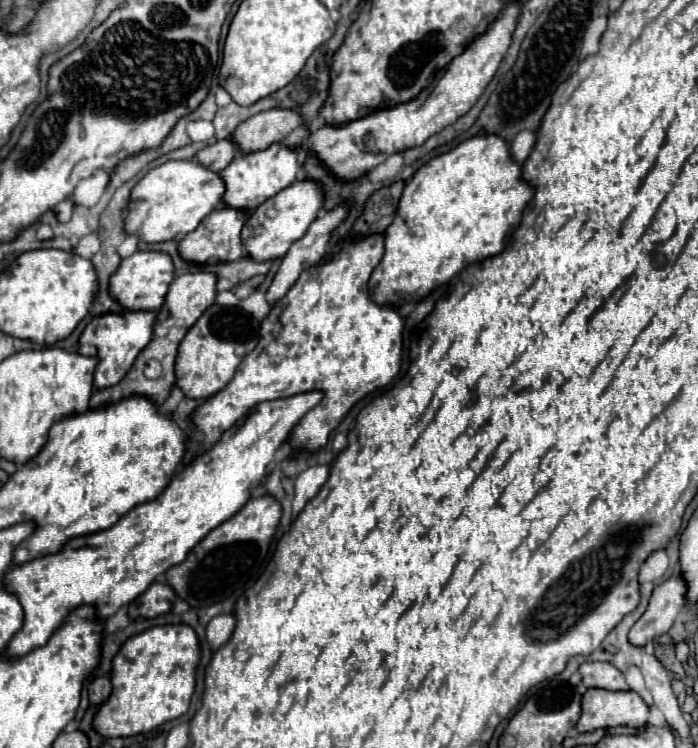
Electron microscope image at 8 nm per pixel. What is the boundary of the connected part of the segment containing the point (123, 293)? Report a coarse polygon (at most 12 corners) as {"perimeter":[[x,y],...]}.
{"perimeter":[[135,252],[113,276],[129,310],[161,310],[175,280],[167,252]]}

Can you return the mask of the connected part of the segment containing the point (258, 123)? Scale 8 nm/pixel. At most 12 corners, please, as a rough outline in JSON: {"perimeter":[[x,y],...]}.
{"perimeter":[[273,108],[237,126],[233,140],[257,152],[303,122],[295,110]]}

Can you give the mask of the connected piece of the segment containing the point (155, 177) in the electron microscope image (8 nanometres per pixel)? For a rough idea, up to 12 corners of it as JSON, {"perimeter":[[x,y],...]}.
{"perimeter":[[169,160],[131,192],[125,230],[177,240],[223,204],[221,172]]}

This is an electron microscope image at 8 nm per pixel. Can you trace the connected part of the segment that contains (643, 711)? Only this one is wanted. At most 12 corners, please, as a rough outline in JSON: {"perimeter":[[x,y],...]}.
{"perimeter":[[589,688],[579,732],[643,726],[649,706],[633,692]]}

